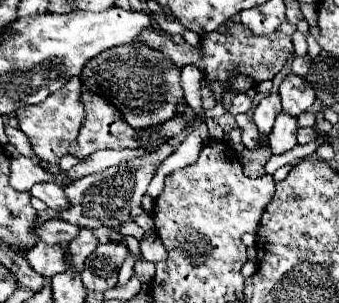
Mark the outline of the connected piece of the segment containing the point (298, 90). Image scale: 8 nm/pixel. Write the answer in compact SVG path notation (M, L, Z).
M288 74L280 84L280 98L282 110L290 116L300 116L308 112L316 100L312 86L304 78L294 74Z

